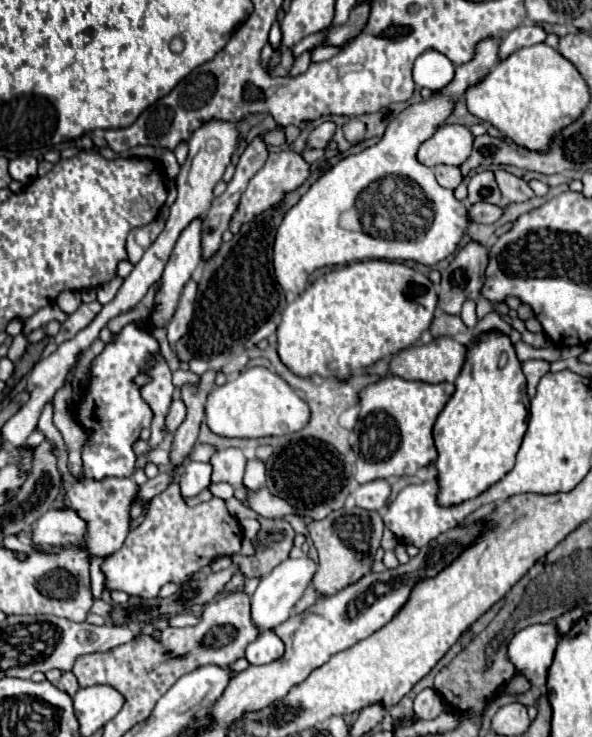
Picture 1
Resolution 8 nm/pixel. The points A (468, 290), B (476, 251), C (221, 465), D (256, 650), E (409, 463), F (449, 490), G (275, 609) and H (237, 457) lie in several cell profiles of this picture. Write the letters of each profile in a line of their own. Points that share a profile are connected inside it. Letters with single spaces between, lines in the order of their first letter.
A B
C H
D
E
F
G

